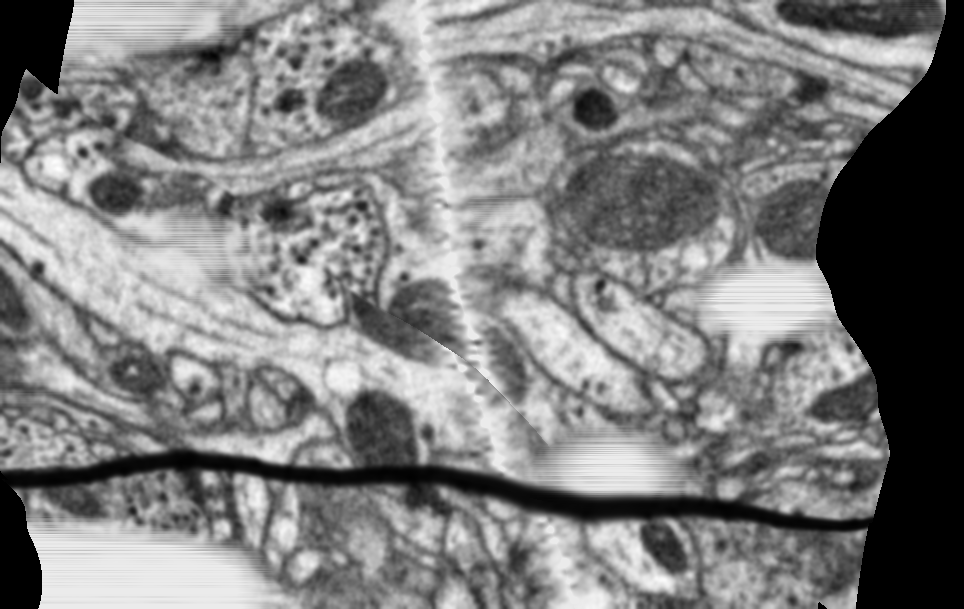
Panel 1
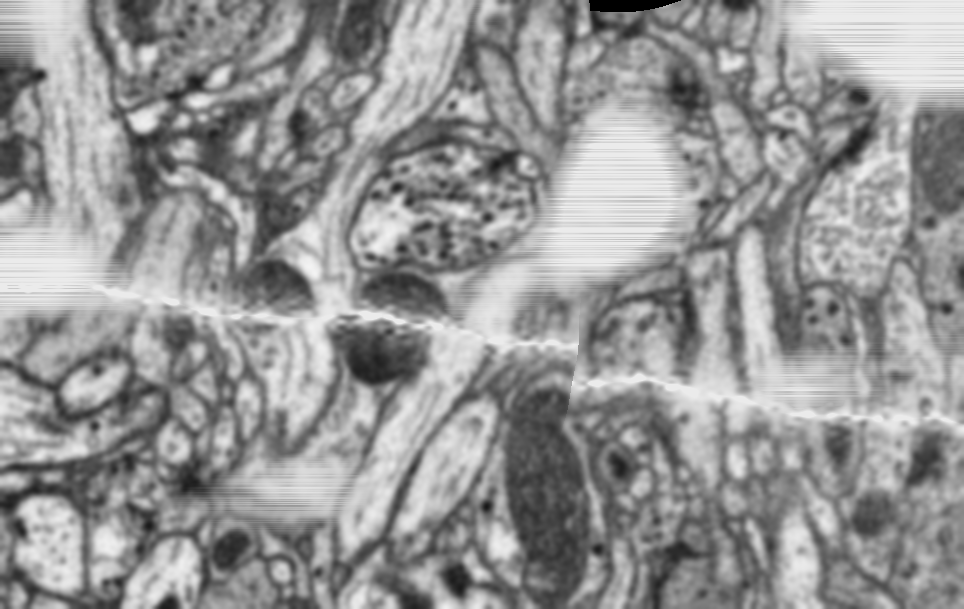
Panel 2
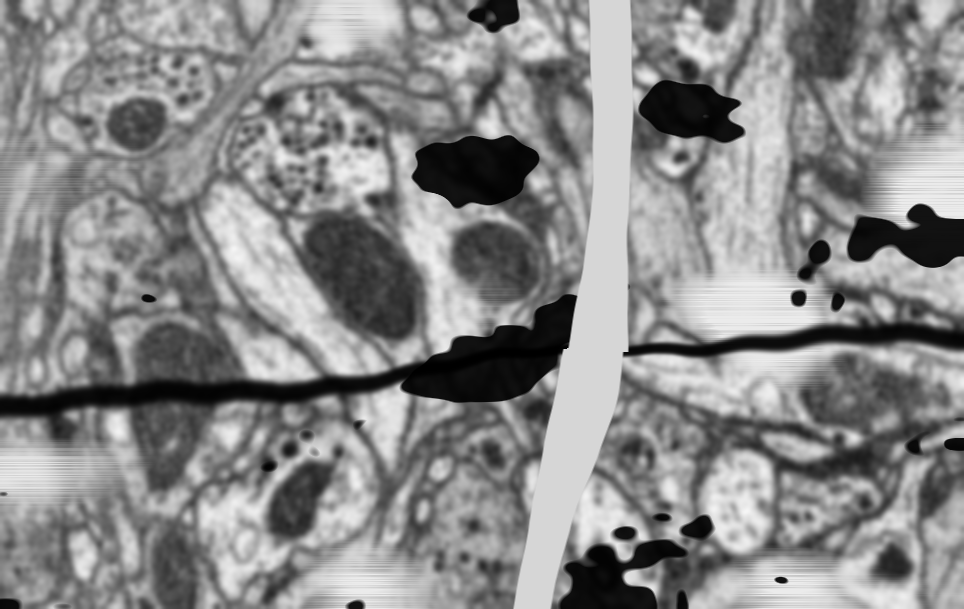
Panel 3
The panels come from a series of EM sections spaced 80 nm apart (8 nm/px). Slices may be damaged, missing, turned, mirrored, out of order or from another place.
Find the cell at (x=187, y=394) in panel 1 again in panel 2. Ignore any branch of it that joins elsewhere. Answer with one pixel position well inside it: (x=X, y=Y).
(x=349, y=90)

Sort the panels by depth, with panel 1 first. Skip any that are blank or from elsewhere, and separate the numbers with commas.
1, 2, 3

